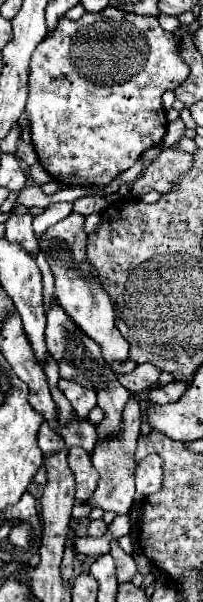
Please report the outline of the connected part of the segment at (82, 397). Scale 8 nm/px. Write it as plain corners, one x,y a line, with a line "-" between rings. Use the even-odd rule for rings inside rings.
59,380
59,390
65,394
65,398
71,402
75,414
79,418
87,418
87,414
91,412
91,408
95,408
97,404
97,396
95,396
95,390
91,388
83,388
71,380

